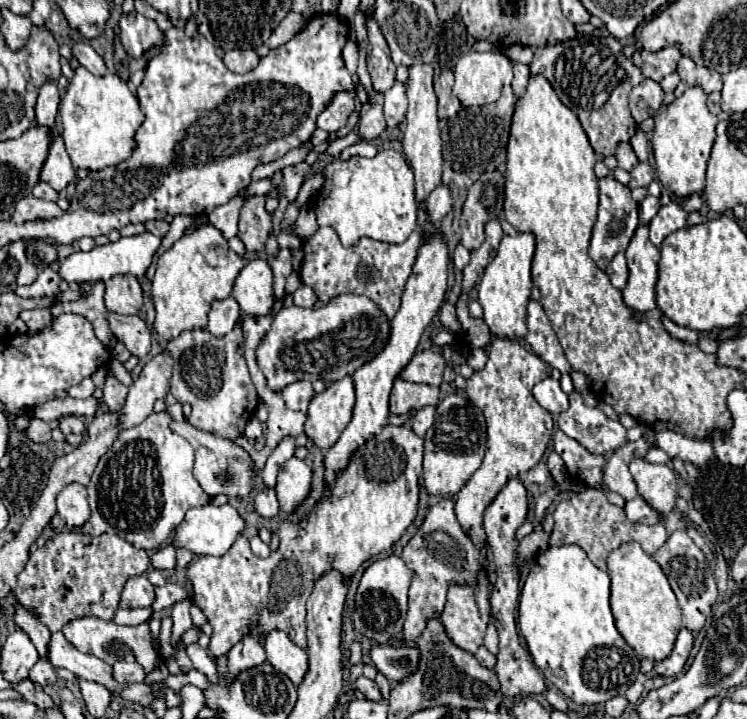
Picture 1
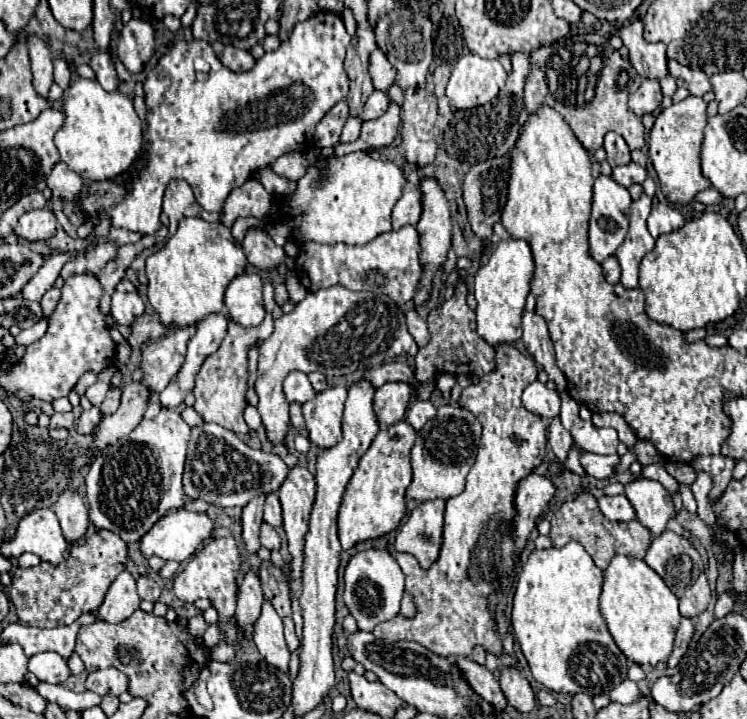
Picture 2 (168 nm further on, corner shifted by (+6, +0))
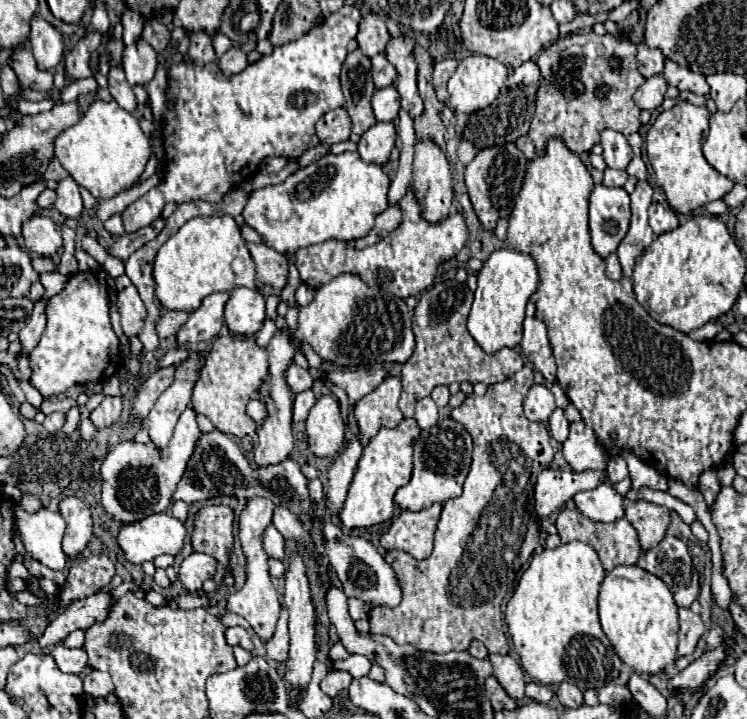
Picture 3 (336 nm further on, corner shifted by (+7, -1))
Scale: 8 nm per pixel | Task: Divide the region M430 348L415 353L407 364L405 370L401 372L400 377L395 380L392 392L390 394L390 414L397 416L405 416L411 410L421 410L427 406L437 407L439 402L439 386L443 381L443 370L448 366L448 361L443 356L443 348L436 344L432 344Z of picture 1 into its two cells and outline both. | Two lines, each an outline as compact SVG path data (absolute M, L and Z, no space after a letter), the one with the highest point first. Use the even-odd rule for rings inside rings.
M432 344L430 348L415 353L407 364L400 377L416 384L440 386L443 381L443 370L448 366L448 361L443 356L443 348Z
M399 377L395 380L390 394L390 414L405 416L411 410L421 410L427 406L437 407L439 402L438 386L428 384L416 384Z

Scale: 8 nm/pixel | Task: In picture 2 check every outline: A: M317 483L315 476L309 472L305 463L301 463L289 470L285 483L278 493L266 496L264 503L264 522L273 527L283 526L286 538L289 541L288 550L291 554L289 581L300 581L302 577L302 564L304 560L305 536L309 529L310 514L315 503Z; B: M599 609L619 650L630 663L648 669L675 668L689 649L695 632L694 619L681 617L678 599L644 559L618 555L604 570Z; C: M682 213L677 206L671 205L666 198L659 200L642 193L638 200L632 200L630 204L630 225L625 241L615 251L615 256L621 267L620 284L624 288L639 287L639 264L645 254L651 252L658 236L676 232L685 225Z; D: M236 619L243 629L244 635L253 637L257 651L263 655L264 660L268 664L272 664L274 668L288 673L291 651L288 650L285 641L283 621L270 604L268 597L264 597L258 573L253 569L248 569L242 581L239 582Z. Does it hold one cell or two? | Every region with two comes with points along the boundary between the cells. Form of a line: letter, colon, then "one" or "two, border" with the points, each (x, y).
A: two, border (278, 493), (277, 497), (281, 506), (283, 525)
B: two, border (682, 617), (675, 632), (672, 649), (665, 665)
C: two, border (653, 199), (646, 224), (648, 232), (655, 239)
D: two, border (264, 597), (261, 600), (260, 612), (253, 621), (251, 635)

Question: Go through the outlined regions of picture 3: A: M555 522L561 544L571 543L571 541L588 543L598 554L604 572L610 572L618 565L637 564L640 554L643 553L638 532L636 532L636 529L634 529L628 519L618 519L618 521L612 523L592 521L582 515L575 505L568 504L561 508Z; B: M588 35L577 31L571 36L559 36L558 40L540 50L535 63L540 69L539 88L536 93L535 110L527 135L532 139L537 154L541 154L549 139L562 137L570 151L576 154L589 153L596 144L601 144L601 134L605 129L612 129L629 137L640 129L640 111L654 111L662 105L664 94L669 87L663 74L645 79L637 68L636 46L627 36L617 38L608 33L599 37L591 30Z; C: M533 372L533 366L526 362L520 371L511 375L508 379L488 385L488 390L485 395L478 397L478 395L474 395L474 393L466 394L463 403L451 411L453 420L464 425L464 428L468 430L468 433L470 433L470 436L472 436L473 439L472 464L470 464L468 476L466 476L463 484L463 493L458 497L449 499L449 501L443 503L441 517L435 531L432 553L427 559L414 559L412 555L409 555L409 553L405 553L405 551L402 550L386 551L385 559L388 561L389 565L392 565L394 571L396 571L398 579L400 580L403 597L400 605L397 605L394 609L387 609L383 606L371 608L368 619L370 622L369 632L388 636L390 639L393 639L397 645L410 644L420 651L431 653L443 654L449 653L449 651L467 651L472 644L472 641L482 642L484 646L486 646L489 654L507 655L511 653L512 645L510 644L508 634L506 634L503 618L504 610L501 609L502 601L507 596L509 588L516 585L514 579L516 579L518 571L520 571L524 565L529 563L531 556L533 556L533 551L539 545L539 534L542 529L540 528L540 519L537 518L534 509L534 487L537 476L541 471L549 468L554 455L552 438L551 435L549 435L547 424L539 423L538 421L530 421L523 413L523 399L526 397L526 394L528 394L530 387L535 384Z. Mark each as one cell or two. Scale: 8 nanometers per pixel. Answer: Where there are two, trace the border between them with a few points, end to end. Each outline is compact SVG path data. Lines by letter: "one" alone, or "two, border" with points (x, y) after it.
A: one
B: two, border (645, 79), (632, 96), (633, 103), (640, 110)
C: one

